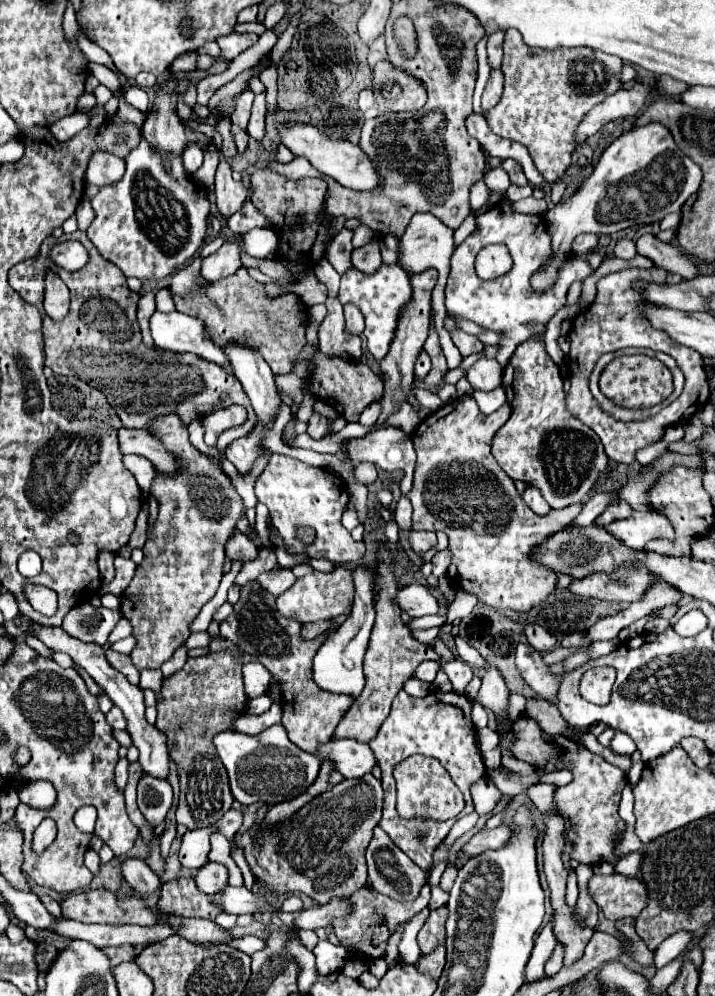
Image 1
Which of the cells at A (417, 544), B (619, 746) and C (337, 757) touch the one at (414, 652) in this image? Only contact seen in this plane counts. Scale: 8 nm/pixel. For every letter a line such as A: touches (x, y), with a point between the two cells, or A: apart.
A: apart
B: apart
C: touches (351, 738)

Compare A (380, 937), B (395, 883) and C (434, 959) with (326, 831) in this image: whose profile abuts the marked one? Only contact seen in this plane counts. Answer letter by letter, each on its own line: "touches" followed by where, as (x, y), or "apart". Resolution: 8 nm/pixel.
A: touches (357, 891)
B: touches (365, 854)
C: apart

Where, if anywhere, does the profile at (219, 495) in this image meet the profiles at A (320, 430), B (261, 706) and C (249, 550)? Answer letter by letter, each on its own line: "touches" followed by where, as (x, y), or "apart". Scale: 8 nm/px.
A: apart
B: apart
C: touches (227, 541)

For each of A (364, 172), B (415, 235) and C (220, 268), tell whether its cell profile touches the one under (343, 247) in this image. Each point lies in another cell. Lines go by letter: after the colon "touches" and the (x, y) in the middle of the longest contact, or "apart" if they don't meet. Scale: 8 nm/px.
A: apart
B: apart
C: apart

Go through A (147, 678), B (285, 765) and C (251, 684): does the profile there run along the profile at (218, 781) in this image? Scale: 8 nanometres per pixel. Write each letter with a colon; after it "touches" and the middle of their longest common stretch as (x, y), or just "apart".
A: touches (161, 691)
B: touches (222, 761)
C: touches (243, 680)

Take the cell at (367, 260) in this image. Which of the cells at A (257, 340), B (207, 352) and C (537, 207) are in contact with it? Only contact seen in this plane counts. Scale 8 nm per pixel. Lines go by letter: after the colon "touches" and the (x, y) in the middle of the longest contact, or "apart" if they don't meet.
A: apart
B: apart
C: apart

